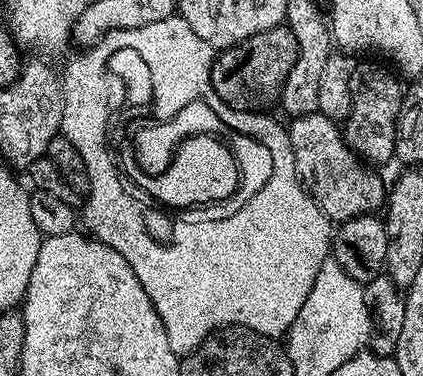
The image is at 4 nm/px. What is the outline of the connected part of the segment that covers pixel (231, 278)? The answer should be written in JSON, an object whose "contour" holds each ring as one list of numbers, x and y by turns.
{"contour":[[174,16,167,20,159,20,155,24,143,24,143,28,131,28,130,30,113,30,112,33,106,34,103,38,105,45,99,50,99,56,94,58,73,58,65,66,65,74,61,78,61,95,63,96,63,116,61,117,60,133,65,135,67,140,71,140,71,144,75,144,75,149,79,151,79,156,83,156,83,164,87,164,87,176,89,177,89,188,85,202,85,214,83,210,83,226,92,237,99,239,103,244,107,244,111,248,115,248,115,252,119,252,119,256,123,256,123,260,127,260,127,264,131,264,131,268,135,272,135,276,139,276,139,284,143,284,143,288,147,292,147,296,151,300,151,304,155,308,155,312,159,312,159,320,163,320,163,328,167,332,167,344,171,344,174,354,178,356,188,356,205,343,205,339,213,333,214,330,222,329,226,326,245,326,249,330,254,330,260,334,268,334,270,338,280,339,282,335,289,329,289,325,295,320,295,316,299,316,299,308,303,308,303,300,307,300,307,292,311,292,311,284,315,284,315,276,319,276,321,266,331,254,331,223,325,217,323,211,318,208,308,192,305,191,301,184,301,179,297,176,295,168,295,156,291,152,291,140,289,139,289,131,284,125,280,126,273,118,268,118,268,113,254,112,251,110,233,110,229,114,234,125,241,126,239,132,244,130,253,130,253,134,261,134,261,138,265,138,267,149,271,153,271,172,267,176,267,184,263,184,263,188,259,188,259,192,255,192,255,196,251,196,251,200,247,200,247,204,243,204,243,208,239,208,239,212,235,212,235,216,229,216,227,220,213,221,213,226,205,224,193,224,189,226,189,250,181,250,181,246,177,246,177,250,157,250,157,246,153,246,153,242,149,242,149,234,145,234,145,230,141,230,141,217,137,214,136,206,129,202,129,198,125,198,125,194,121,194,121,186,117,186,118,180,121,178,113,178,113,174,109,174,109,166,105,166,105,150,101,150,101,130,105,126,105,70,102,58,109,58,108,45,111,43,120,43,122,46,137,46,137,50,141,50,141,54,145,54,146,72,151,74,153,78,153,86,156,87,156,106,157,114,161,116,161,120,165,119,165,114,173,114,173,110,177,110,177,106,185,106,189,103,189,98,193,98,193,94,201,94,201,90,213,90,213,86,209,83,211,76,211,68,213,67,213,59,215,51,213,47,207,44,207,40,203,40,191,28,191,24,187,24,181,17]]}

